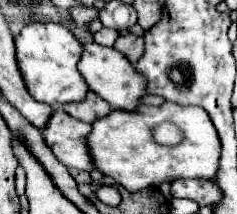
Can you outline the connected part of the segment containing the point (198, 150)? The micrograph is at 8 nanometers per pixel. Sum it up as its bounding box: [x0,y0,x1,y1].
[87,103,221,191]

